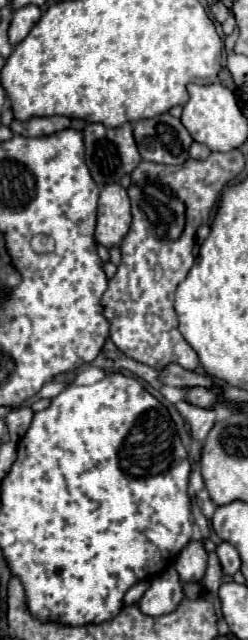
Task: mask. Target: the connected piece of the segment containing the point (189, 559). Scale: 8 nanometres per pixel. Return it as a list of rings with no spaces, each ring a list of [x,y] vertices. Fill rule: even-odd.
[[[193,539],[175,559],[175,569],[183,581],[199,583],[207,571],[207,551],[201,539]]]

